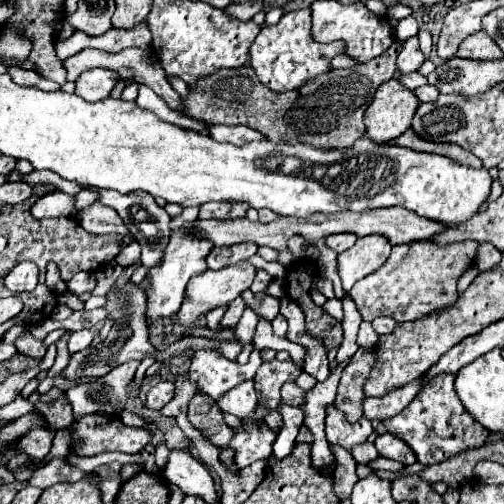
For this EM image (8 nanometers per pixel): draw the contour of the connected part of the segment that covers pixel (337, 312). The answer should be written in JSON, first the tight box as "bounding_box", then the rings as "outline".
{"bounding_box":[322,297,344,320],"outline":[[[334,297],[332,299],[328,299],[328,302],[326,302],[326,304],[322,306],[322,308],[324,308],[324,310],[326,310],[328,314],[330,314],[330,316],[334,316],[336,320],[343,319],[344,312],[342,304],[340,304],[340,300],[338,300],[337,298]]]}

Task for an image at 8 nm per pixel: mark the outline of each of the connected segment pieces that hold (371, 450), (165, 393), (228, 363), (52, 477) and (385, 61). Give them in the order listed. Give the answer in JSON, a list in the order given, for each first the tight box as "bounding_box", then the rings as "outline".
[{"bounding_box":[352,442,380,464],"outline":[[[370,442],[360,444],[360,446],[356,446],[356,448],[352,450],[352,458],[354,458],[358,464],[368,464],[368,462],[376,460],[378,456],[380,456],[380,454],[376,452],[374,444],[370,444]]]},{"bounding_box":[146,382,174,410],"outline":[[[158,382],[146,396],[146,408],[160,410],[166,406],[174,396],[174,384],[172,382]]]},{"bounding_box":[188,349,262,400],"outline":[[[256,349],[251,353],[246,366],[240,366],[240,364],[224,358],[216,350],[194,350],[188,378],[202,392],[206,392],[214,400],[218,400],[234,386],[254,379],[256,371],[262,363],[260,351]]]},{"bounding_box":[26,458,86,490],"outline":[[[52,458],[46,466],[38,468],[26,484],[44,490],[44,488],[48,488],[52,484],[58,484],[58,482],[74,482],[74,480],[80,480],[84,476],[86,476],[86,472],[82,472],[82,470],[78,470],[74,466],[68,466],[64,462],[64,458]]]},{"bounding_box":[184,42,402,148],"outline":[[[396,42],[382,56],[370,62],[358,64],[356,68],[348,70],[330,70],[318,76],[314,82],[282,94],[266,88],[258,80],[250,64],[244,64],[240,68],[222,68],[190,88],[190,94],[184,100],[186,112],[210,126],[250,126],[274,142],[304,142],[314,148],[350,148],[358,138],[366,134],[362,122],[364,112],[370,106],[376,88],[392,78],[400,46],[402,44]]]}]

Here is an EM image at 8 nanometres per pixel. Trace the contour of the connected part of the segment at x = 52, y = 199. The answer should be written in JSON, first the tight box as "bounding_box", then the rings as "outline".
{"bounding_box":[30,192,74,218],"outline":[[[52,192],[42,198],[38,198],[30,206],[30,214],[34,218],[54,218],[54,216],[70,216],[74,214],[72,206],[72,196],[62,194],[62,192]]]}

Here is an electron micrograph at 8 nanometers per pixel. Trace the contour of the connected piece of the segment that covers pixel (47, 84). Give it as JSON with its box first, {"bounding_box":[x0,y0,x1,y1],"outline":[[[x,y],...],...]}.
{"bounding_box":[8,66,60,92],"outline":[[[8,66],[8,74],[10,78],[18,84],[18,86],[32,86],[32,88],[42,88],[46,92],[56,92],[60,90],[60,86],[56,86],[52,80],[46,80],[42,76],[38,76],[34,70],[24,70],[20,66]]]}

